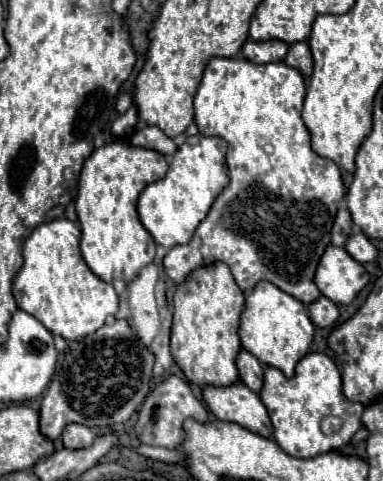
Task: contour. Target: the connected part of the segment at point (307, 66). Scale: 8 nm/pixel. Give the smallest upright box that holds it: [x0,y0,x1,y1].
[285,41,313,77]

